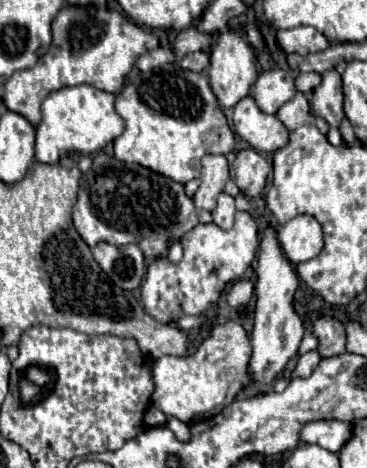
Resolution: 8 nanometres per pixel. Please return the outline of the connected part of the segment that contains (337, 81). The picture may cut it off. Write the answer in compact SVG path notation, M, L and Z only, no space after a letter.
M329 70L321 74L321 84L313 90L311 112L325 118L329 126L339 126L343 120L343 90L341 90L341 74L337 70Z

